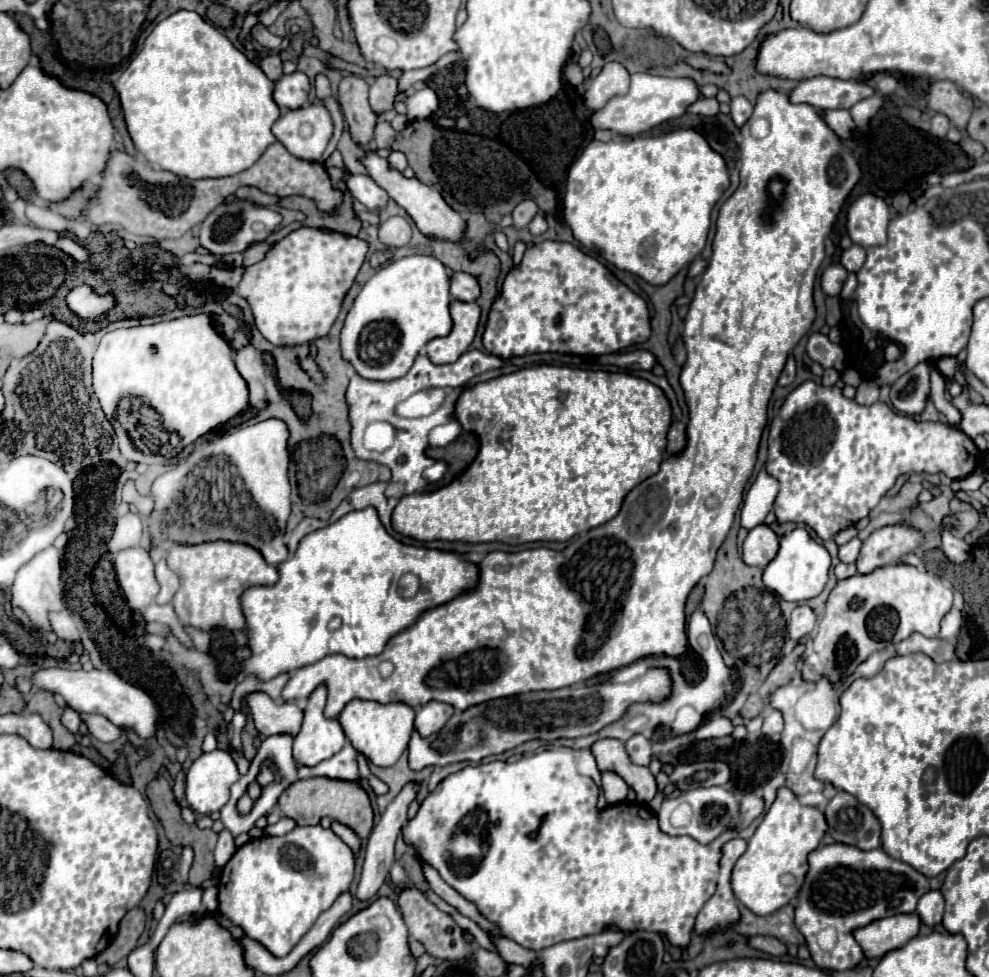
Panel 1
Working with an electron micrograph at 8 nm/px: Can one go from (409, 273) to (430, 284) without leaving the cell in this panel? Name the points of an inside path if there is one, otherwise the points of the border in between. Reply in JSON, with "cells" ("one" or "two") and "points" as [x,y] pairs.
{"cells":"one","points":[[421,278]]}

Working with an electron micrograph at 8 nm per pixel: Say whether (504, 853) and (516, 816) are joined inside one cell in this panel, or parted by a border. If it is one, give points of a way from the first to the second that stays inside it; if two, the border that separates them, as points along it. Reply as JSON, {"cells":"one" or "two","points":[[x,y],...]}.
{"cells":"one","points":[[506,845]]}

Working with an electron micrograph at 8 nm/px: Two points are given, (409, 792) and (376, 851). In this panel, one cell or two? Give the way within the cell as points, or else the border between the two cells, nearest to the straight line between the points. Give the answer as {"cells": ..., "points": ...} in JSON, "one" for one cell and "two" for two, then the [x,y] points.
{"cells":"one","points":[[382,838]]}

